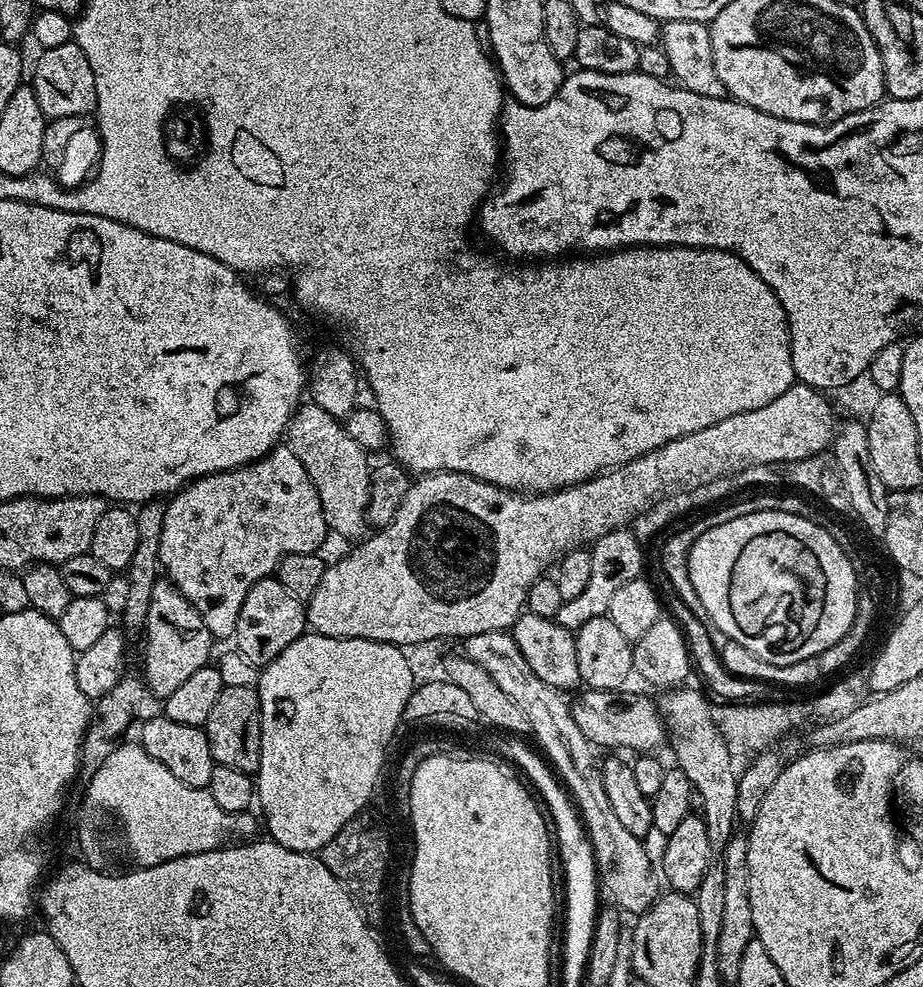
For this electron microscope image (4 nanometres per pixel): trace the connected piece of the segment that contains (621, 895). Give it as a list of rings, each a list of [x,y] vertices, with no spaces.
[[[507,631],[474,634],[467,637],[463,644],[463,655],[478,662],[478,666],[482,666],[482,670],[486,670],[486,674],[490,674],[494,682],[498,682],[498,687],[510,694],[510,698],[514,698],[514,703],[522,710],[522,714],[526,714],[526,722],[530,722],[532,727],[531,735],[536,736],[535,743],[550,761],[556,776],[562,781],[578,809],[596,856],[599,883],[605,893],[608,891],[612,895],[611,903],[625,913],[639,914],[647,910],[662,895],[661,877],[657,869],[656,872],[652,869],[652,860],[644,849],[645,841],[630,834],[630,830],[626,830],[626,826],[618,822],[618,814],[614,814],[614,806],[610,806],[606,798],[598,749],[586,738],[586,734],[582,734],[582,730],[578,730],[578,722],[574,722],[572,717],[569,697],[563,691],[542,682],[534,674],[515,644],[515,638]]]

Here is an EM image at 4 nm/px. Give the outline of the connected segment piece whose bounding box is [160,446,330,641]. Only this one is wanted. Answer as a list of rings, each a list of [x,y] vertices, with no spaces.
[[[277,446],[268,455],[256,460],[253,464],[243,464],[241,468],[231,468],[225,472],[215,472],[209,476],[201,476],[199,480],[185,483],[179,492],[167,501],[164,510],[164,525],[162,526],[162,542],[160,543],[160,567],[166,573],[167,579],[179,588],[180,592],[202,614],[202,622],[210,630],[210,634],[217,640],[235,637],[238,626],[238,610],[242,610],[242,602],[246,602],[246,594],[250,586],[259,580],[267,580],[275,573],[278,562],[286,554],[302,554],[303,552],[316,552],[324,539],[329,539],[328,523],[322,514],[322,502],[318,498],[318,490],[314,482],[306,474],[306,466],[298,462],[298,458],[287,446]]]

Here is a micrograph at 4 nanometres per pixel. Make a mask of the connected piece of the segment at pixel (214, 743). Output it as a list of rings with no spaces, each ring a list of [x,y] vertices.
[[[228,686],[218,694],[218,702],[210,709],[210,718],[202,726],[210,742],[210,754],[217,764],[230,766],[230,770],[242,770],[255,774],[260,765],[260,747],[262,746],[262,726],[260,725],[261,693],[255,687]]]

